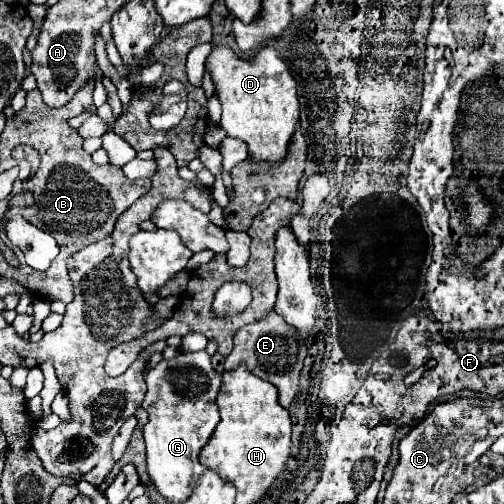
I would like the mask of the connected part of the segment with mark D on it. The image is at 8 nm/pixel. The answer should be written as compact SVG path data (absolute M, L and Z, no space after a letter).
M215 47L207 57L207 69L213 75L215 91L223 105L221 129L227 137L241 139L249 147L249 161L253 165L277 165L287 157L291 137L299 123L297 85L279 53L263 47L253 59L239 59L229 47Z

